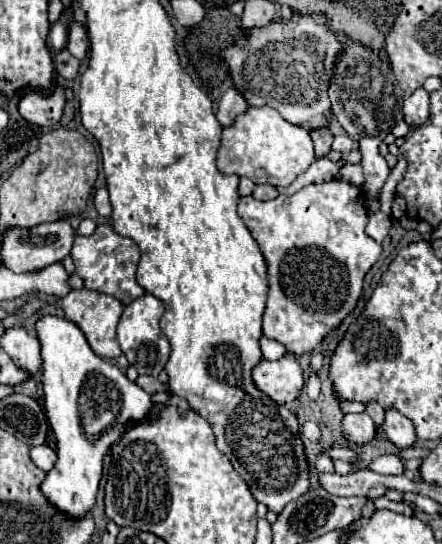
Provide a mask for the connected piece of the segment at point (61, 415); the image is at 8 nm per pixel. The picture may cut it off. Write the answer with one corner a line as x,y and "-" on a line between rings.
44,316
38,320
36,330
44,364
44,410
56,436
58,456
54,468
40,484
40,492
58,512
70,520
82,520
96,504
106,452
120,440
124,426
140,422
152,410
154,402
152,394
130,382
118,366
96,356
74,322

